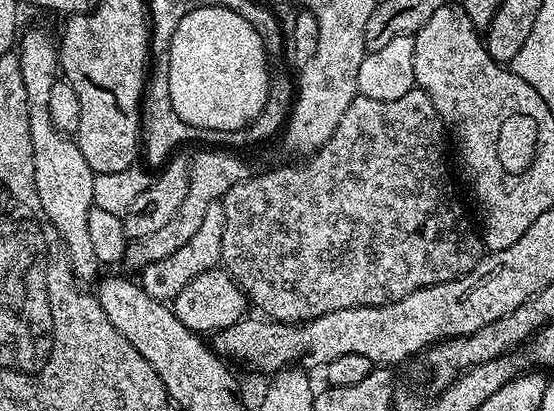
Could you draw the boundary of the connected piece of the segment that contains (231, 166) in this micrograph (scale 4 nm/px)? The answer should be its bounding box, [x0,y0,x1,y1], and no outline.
[124,149,247,273]

